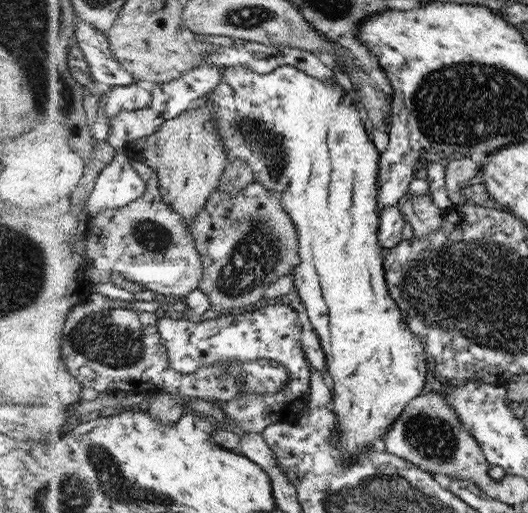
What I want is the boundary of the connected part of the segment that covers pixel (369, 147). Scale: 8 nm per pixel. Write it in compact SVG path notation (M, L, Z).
M293 65L279 67L270 74L257 73L244 66L236 66L234 69L223 70L223 81L214 92L206 97L206 100L212 100L215 106L215 129L219 131L223 145L227 147L227 151L233 159L243 159L254 170L256 181L263 183L265 187L283 193L283 203L285 209L291 213L295 223L297 223L297 233L300 234L300 261L297 264L295 283L296 290L299 294L301 303L307 310L307 315L312 323L313 329L317 331L317 337L323 345L324 352L327 354L327 375L331 381L330 408L337 415L337 434L335 434L335 447L341 453L349 455L349 461L355 461L355 457L363 455L367 449L381 447L382 439L385 433L389 431L389 427L395 423L397 417L404 412L405 405L409 401L415 400L417 395L421 395L421 389L425 385L425 373L427 373L427 355L425 355L425 347L421 345L421 341L417 339L417 335L408 328L404 321L404 314L401 313L400 307L396 300L392 297L391 291L388 289L387 278L385 277L384 255L377 232L380 231L380 211L377 209L377 196L380 195L379 170L381 153L377 151L371 139L371 135L367 132L367 123L363 121L363 109L355 97L354 89L347 84L346 78L340 76L341 70L333 68L335 83L329 85L321 79L311 77L304 71L300 71Z

